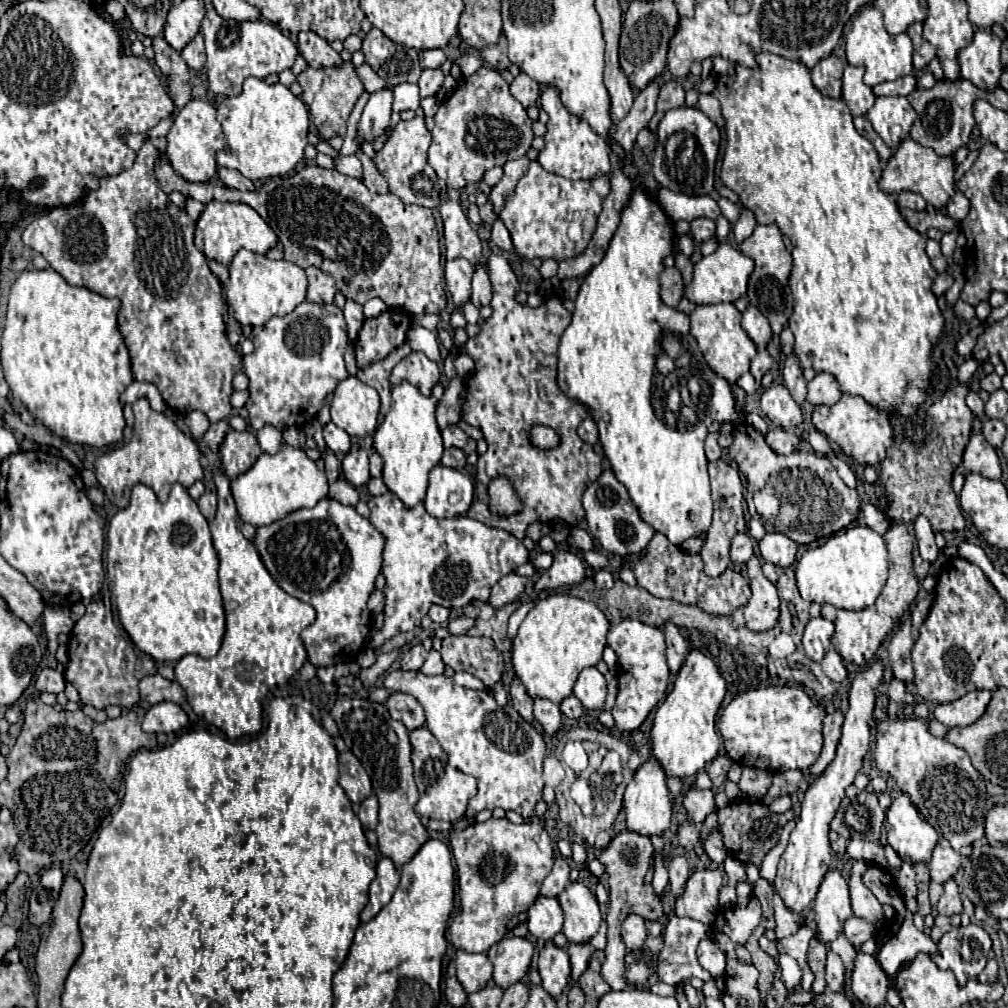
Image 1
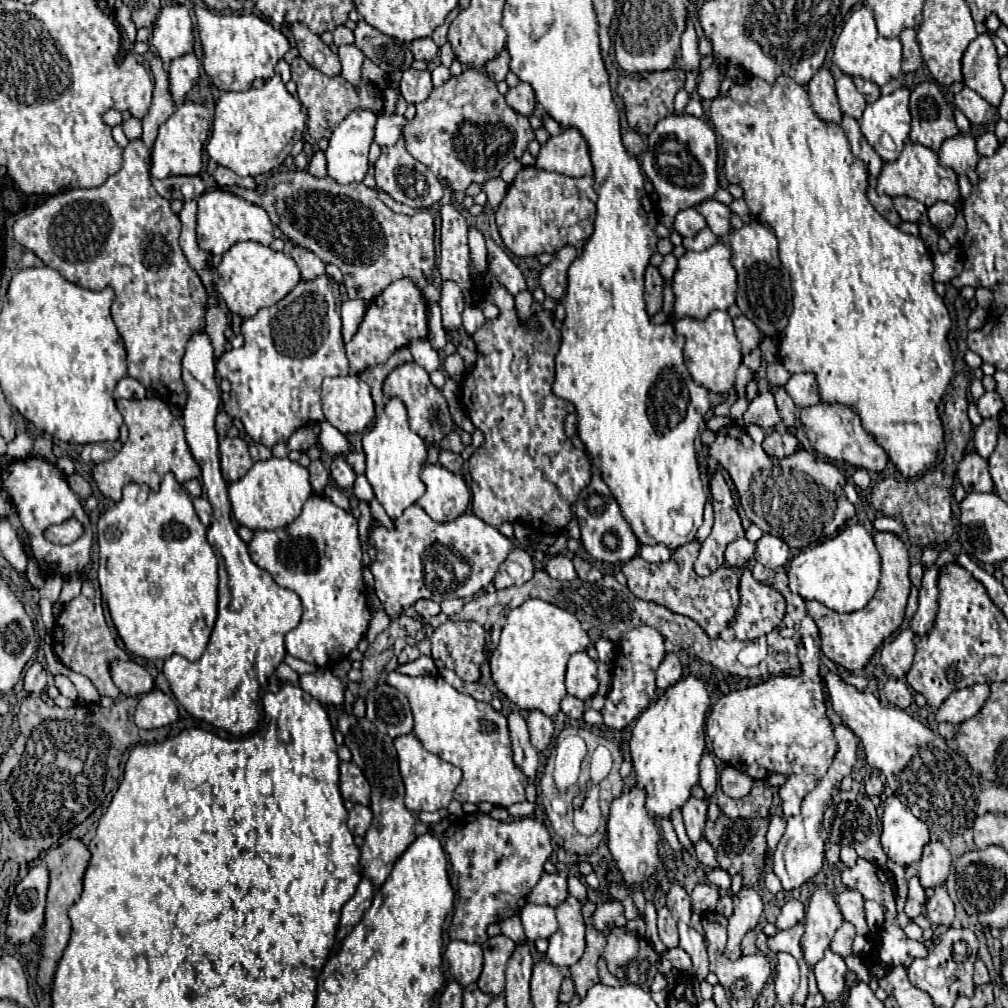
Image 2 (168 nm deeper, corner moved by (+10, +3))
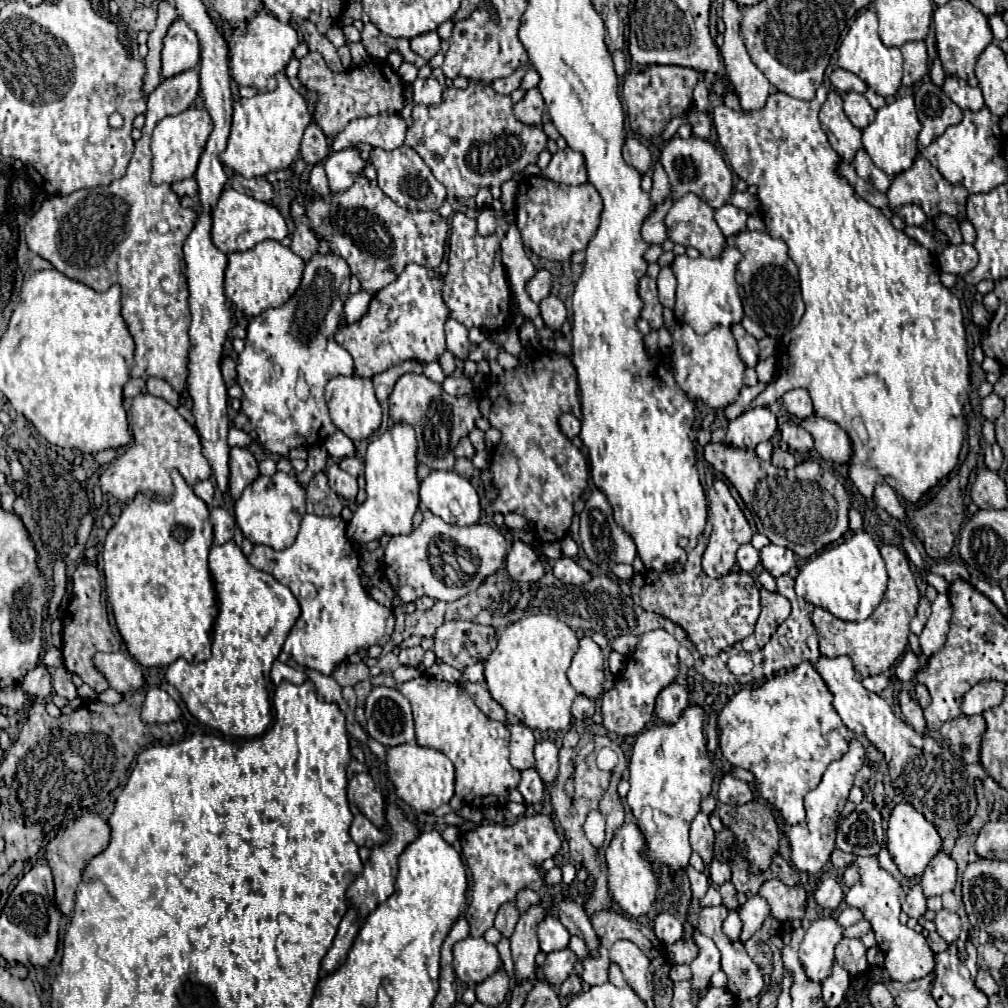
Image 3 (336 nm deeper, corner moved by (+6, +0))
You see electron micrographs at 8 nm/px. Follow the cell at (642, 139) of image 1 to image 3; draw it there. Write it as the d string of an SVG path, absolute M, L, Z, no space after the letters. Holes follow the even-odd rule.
M632 136L626 138L622 154L624 154L624 160L630 166L634 166L640 174L648 172L650 166L652 166L652 154L650 154L650 150L638 138L632 138Z

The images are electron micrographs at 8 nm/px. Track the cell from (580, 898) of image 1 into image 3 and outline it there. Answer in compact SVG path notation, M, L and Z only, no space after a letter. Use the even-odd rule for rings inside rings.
M564 948L564 950L556 950L552 954L546 956L546 962L544 962L544 976L546 980L558 988L572 972L574 972L574 966L576 966L578 958L576 954L570 950L570 948Z

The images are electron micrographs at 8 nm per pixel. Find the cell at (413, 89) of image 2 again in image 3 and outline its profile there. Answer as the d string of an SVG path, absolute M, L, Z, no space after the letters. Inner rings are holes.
M430 76L430 78L416 78L412 82L412 92L414 92L414 102L424 104L424 106L434 106L442 102L442 84Z

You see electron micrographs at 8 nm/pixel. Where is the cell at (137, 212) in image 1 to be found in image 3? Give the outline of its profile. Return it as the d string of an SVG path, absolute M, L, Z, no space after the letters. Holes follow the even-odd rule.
M196 70L180 72L172 78L166 78L158 84L158 88L148 96L148 112L146 124L142 128L142 138L136 142L134 156L128 164L124 178L114 180L110 186L100 186L92 190L78 190L70 196L52 196L42 208L28 220L24 234L28 248L48 260L58 272L64 276L78 280L96 292L104 292L110 284L122 286L122 318L136 342L134 352L134 368L132 376L148 380L150 376L166 380L178 394L186 390L186 374L188 374L188 326L190 326L190 310L188 310L188 286L184 276L184 252L182 246L192 232L198 214L192 208L182 208L180 198L170 190L170 184L162 184L160 188L150 184L150 136L154 126L166 118L188 110L200 90L200 80ZM166 220L170 224L170 232L160 234L156 224Z

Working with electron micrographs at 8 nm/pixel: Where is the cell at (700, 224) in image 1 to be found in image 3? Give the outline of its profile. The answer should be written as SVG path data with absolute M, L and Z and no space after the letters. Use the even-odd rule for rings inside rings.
M686 194L672 204L666 214L666 228L672 242L694 246L706 258L714 258L724 248L724 236L714 222L714 208L694 194Z

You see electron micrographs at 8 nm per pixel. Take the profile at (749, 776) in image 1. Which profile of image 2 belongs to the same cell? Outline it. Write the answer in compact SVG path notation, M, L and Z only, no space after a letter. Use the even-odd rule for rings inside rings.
M724 767L720 773L720 789L732 797L732 799L740 799L744 795L748 795L748 791L752 789L754 779L734 767Z

